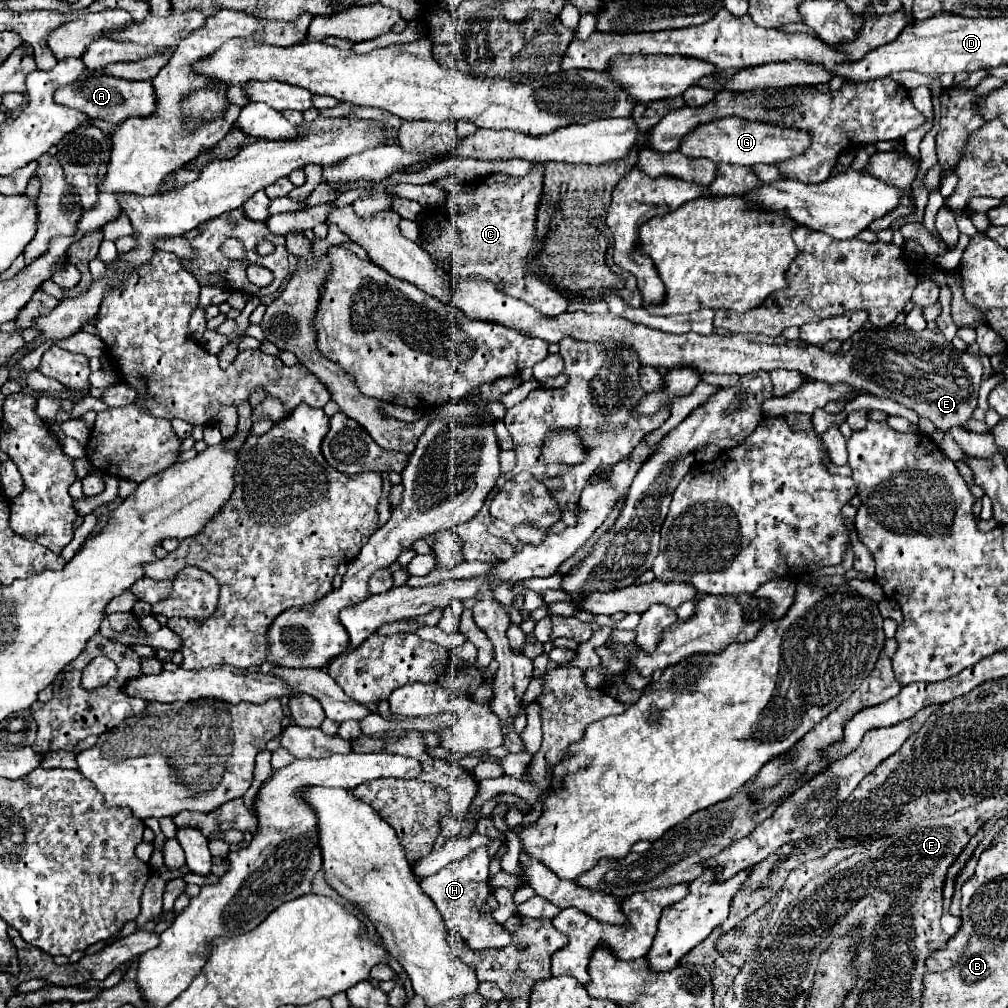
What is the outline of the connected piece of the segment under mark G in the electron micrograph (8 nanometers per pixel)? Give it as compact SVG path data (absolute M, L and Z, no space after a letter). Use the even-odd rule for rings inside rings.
M736 116L714 120L710 124L702 124L702 128L690 132L686 140L682 140L680 152L690 158L708 158L726 164L738 164L738 166L754 166L754 164L778 164L784 160L790 160L798 154L804 154L812 142L812 136L808 130L798 128L784 128L764 122L748 122Z

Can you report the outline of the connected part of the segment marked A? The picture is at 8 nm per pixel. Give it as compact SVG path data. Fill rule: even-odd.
M82 74L76 82L56 88L54 102L60 106L76 108L76 110L88 114L90 118L100 118L110 124L120 124L122 120L126 120L130 116L150 116L156 108L154 88L150 82L130 82L130 80L102 76L102 74L94 74L94 76Z

